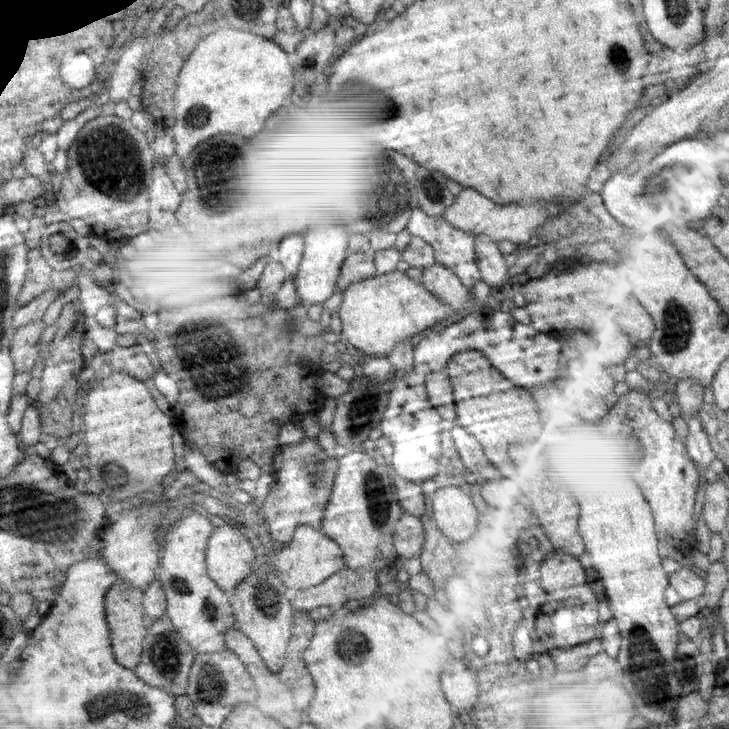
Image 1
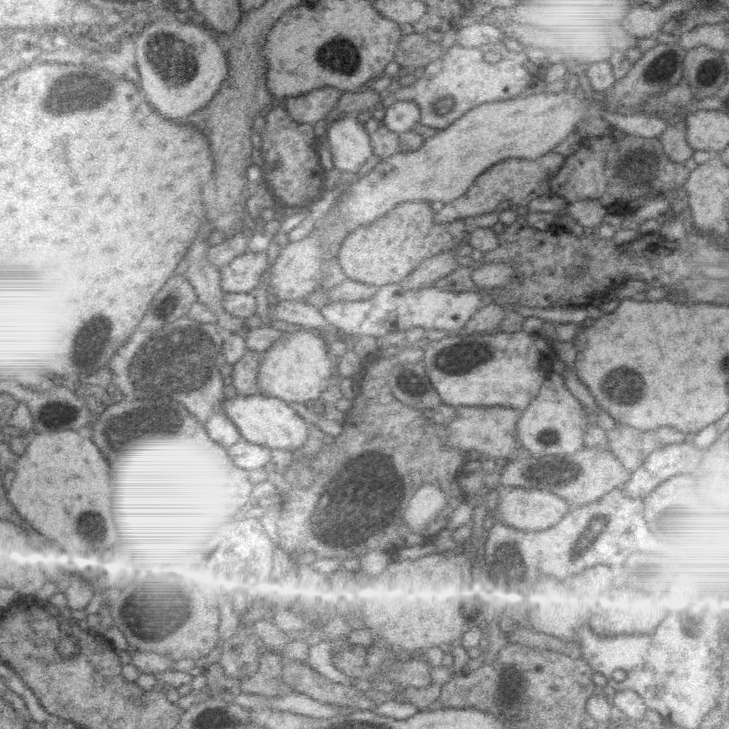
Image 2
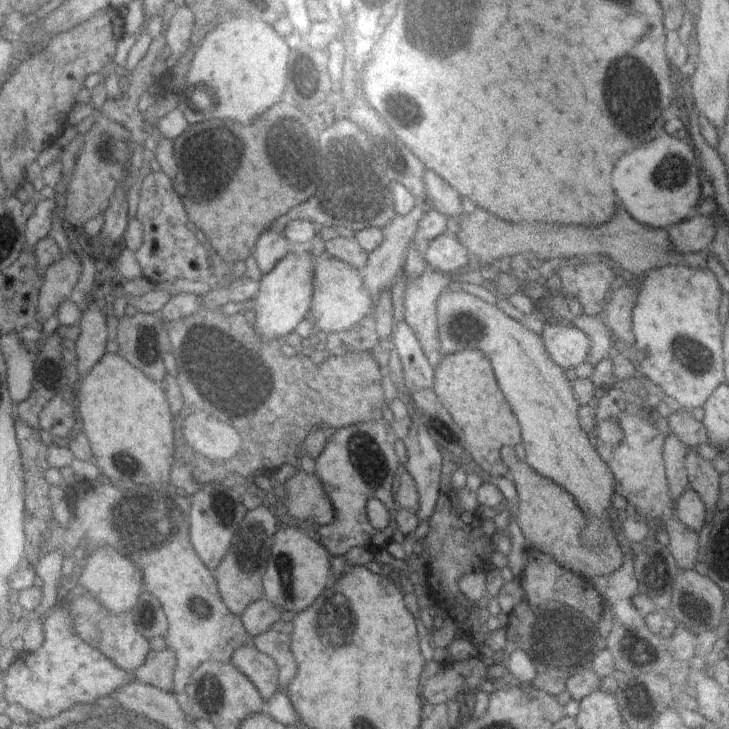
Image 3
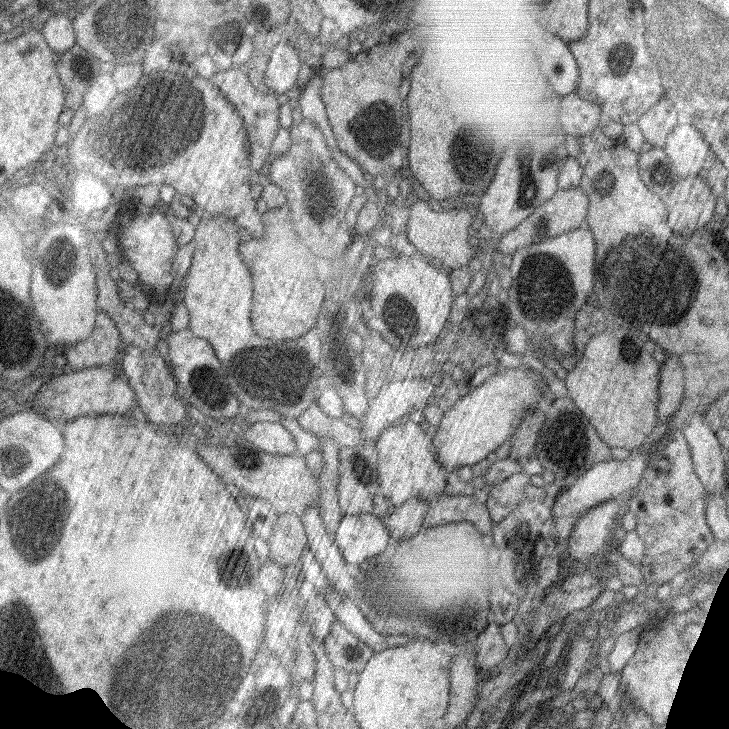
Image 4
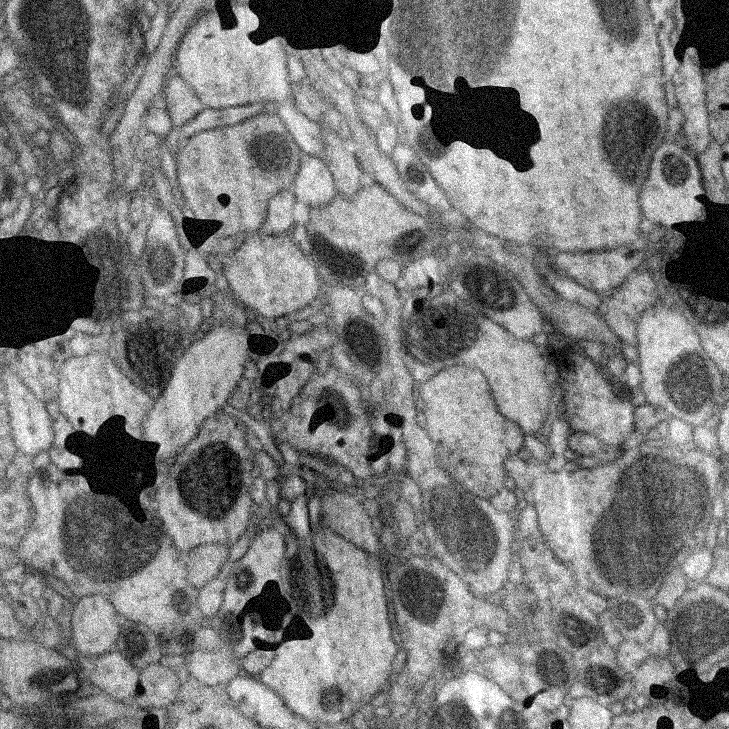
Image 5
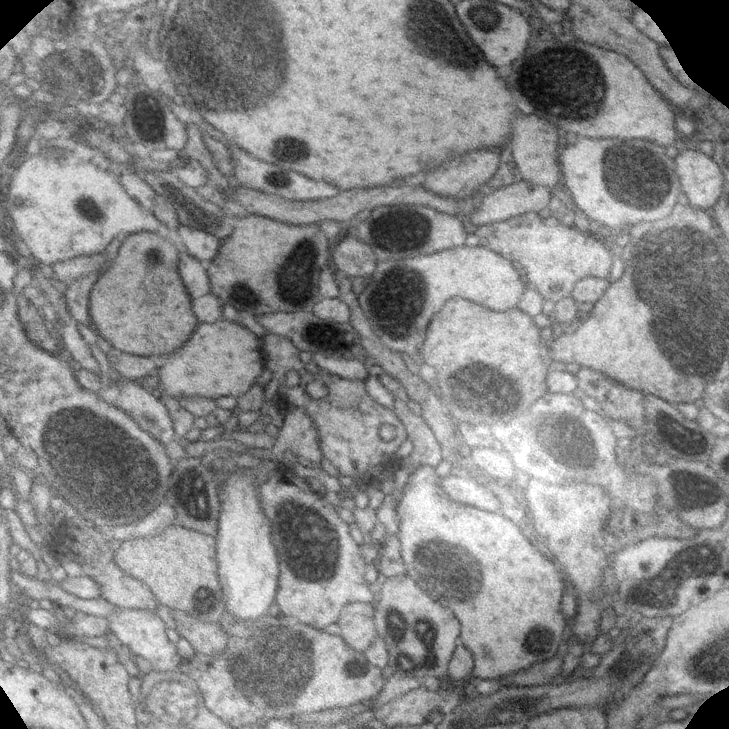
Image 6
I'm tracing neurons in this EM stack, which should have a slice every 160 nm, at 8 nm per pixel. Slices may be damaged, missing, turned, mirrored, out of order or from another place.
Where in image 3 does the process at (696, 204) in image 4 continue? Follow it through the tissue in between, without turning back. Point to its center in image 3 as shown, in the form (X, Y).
(110, 576)

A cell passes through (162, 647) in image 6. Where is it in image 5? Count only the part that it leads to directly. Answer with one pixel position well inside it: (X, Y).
(33, 431)

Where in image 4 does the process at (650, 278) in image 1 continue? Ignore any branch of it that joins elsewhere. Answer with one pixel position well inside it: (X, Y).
(63, 290)

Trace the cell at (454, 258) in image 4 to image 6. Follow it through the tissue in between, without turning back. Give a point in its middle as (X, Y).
(465, 489)

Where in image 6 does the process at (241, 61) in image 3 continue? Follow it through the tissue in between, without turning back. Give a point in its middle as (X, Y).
(64, 208)

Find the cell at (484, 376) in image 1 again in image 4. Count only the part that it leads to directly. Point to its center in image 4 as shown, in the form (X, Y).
(287, 297)

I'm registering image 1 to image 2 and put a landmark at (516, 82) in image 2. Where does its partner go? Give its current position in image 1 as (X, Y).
(654, 512)

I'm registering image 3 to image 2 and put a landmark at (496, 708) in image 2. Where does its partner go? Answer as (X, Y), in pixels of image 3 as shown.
(23, 494)

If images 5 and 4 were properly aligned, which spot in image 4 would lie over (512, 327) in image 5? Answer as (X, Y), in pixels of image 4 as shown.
(212, 357)

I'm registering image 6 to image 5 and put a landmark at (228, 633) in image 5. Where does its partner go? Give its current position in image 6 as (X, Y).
(426, 659)

